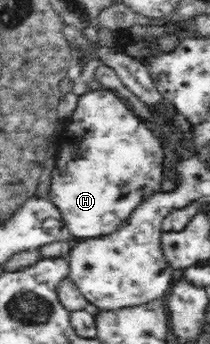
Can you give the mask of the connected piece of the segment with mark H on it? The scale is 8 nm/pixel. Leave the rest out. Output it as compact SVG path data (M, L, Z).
M98 88L82 93L74 111L63 122L68 128L62 130L58 137L58 161L52 171L52 185L47 201L56 205L75 240L111 235L130 219L141 204L162 192L166 163L164 145L153 127L128 108L111 90Z

